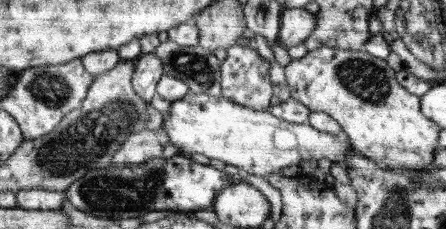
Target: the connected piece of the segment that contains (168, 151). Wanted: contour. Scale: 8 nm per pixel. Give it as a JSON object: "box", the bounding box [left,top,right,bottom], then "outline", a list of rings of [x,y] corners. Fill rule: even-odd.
{"box":[112,127,182,165],"outline":[[[164,127],[157,131],[145,129],[129,135],[121,143],[113,156],[112,165],[139,165],[151,159],[167,159],[177,154],[182,155],[180,149],[169,141]]]}

